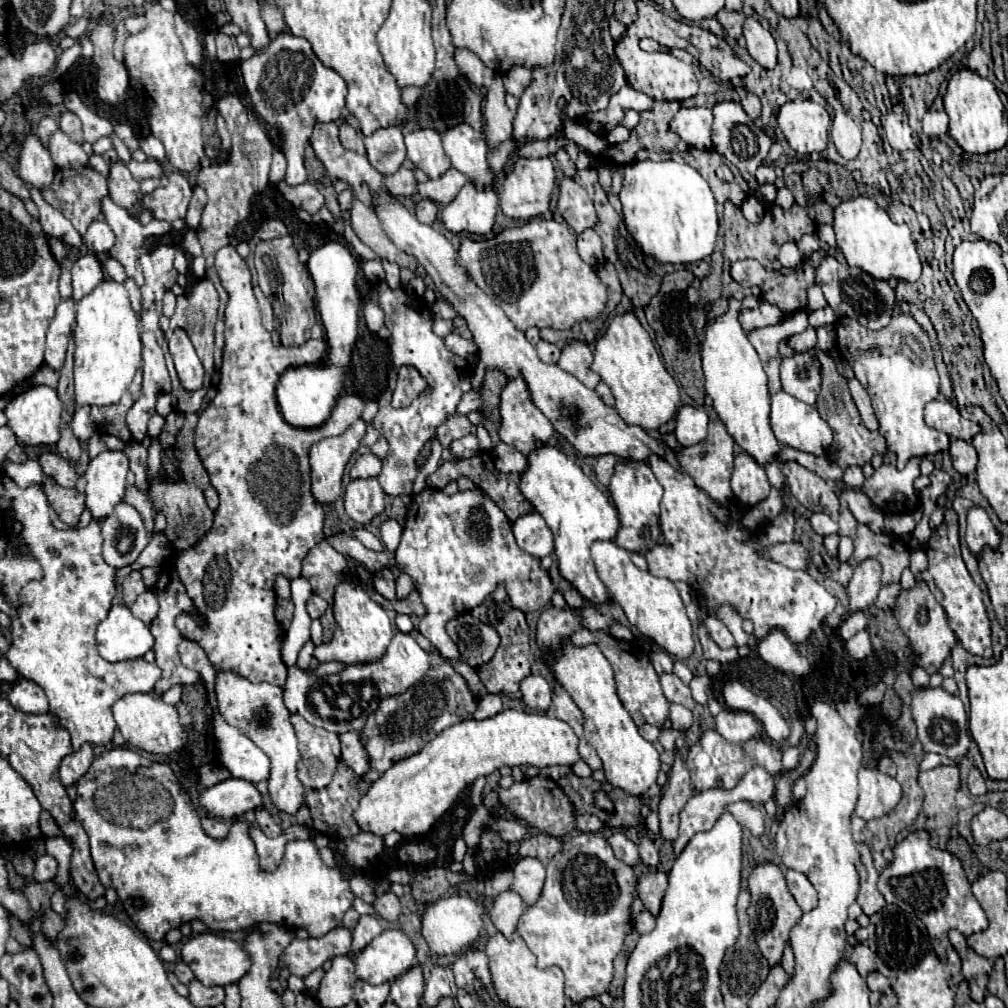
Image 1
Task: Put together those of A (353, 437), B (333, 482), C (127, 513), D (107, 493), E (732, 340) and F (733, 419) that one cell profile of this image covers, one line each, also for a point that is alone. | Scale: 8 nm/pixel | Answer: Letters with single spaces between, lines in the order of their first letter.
A B
C
D
E F

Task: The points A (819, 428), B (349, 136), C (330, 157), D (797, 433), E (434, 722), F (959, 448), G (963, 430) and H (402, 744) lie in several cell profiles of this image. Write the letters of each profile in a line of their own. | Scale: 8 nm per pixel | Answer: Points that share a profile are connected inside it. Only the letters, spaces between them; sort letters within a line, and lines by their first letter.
A D
B
C
E H
F
G

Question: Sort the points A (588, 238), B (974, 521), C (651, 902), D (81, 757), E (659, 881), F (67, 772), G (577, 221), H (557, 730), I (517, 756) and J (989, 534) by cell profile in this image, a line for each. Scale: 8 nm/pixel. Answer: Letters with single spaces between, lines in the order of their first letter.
A
B J
C E
D F
G
H I

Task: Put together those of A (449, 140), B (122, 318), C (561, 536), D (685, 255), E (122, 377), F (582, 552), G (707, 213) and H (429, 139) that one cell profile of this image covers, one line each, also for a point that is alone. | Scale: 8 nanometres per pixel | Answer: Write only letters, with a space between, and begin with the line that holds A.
A
B E
C F
D G
H

